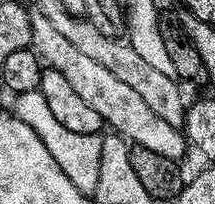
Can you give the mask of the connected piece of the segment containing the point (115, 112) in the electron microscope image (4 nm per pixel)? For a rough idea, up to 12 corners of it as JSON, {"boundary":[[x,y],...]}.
{"boundary":[[33,20],[31,48],[113,134],[181,160],[186,138],[122,79]]}

